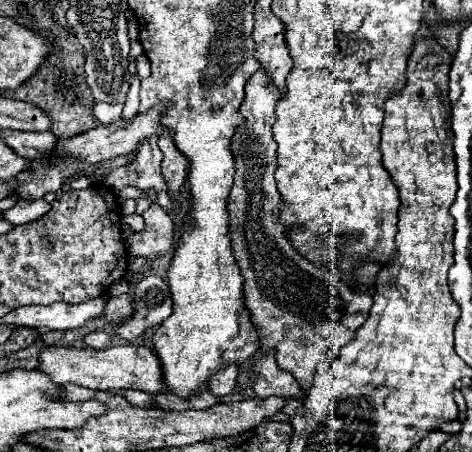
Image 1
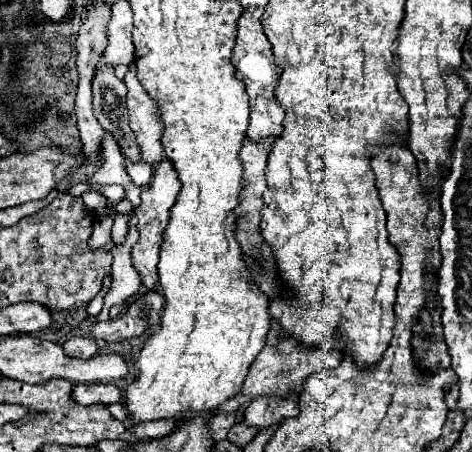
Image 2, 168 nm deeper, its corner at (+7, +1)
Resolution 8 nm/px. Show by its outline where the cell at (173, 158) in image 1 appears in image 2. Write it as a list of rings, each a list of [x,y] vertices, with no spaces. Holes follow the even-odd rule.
[[[163,158],[157,166],[157,170],[153,172],[153,180],[149,184],[149,190],[141,192],[141,206],[135,210],[137,214],[137,228],[139,228],[139,240],[137,244],[133,246],[131,250],[131,258],[133,258],[133,266],[135,270],[139,272],[141,276],[141,282],[147,290],[155,290],[155,284],[157,284],[157,262],[159,262],[159,250],[161,250],[161,244],[163,244],[163,232],[167,228],[167,222],[169,222],[169,212],[175,204],[175,196],[179,192],[179,186],[181,182],[177,182],[177,176],[175,176],[175,168],[171,166],[171,162],[167,158]]]

